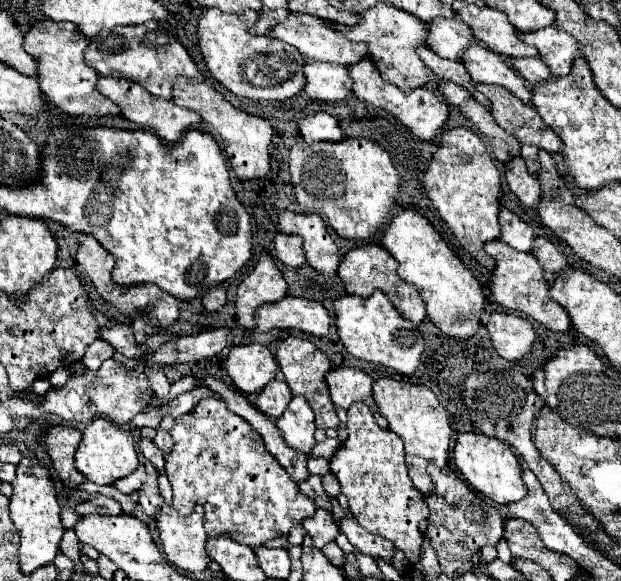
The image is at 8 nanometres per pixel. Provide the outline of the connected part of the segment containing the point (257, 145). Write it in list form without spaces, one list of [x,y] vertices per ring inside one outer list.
[[[177,76],[175,84],[173,84],[171,100],[181,108],[197,112],[203,122],[211,124],[219,132],[219,136],[223,140],[223,150],[227,152],[227,158],[229,158],[237,178],[257,180],[257,178],[265,178],[269,174],[269,170],[271,170],[269,148],[271,148],[271,136],[273,136],[273,128],[271,128],[269,120],[241,112],[239,108],[231,106],[215,88],[207,86],[205,82],[189,80],[185,76]]]

